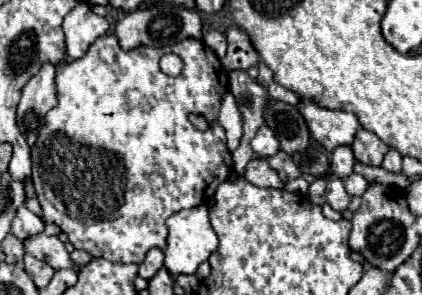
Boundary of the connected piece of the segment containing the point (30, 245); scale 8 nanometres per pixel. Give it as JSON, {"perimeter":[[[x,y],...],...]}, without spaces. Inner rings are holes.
{"perimeter":[[[44,233],[36,235],[36,239],[26,239],[24,247],[30,255],[34,255],[36,259],[46,261],[52,269],[72,269],[76,273],[80,273],[80,265],[76,265],[66,249],[66,245],[58,239],[58,237],[48,237]]]}

